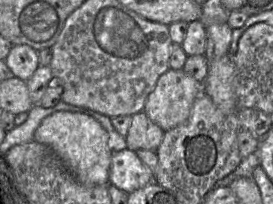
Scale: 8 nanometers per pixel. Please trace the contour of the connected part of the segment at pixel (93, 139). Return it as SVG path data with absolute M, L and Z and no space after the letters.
M69 111L50 114L36 129L34 140L50 147L82 185L110 185L109 170L113 152L108 145L107 131L92 116Z

